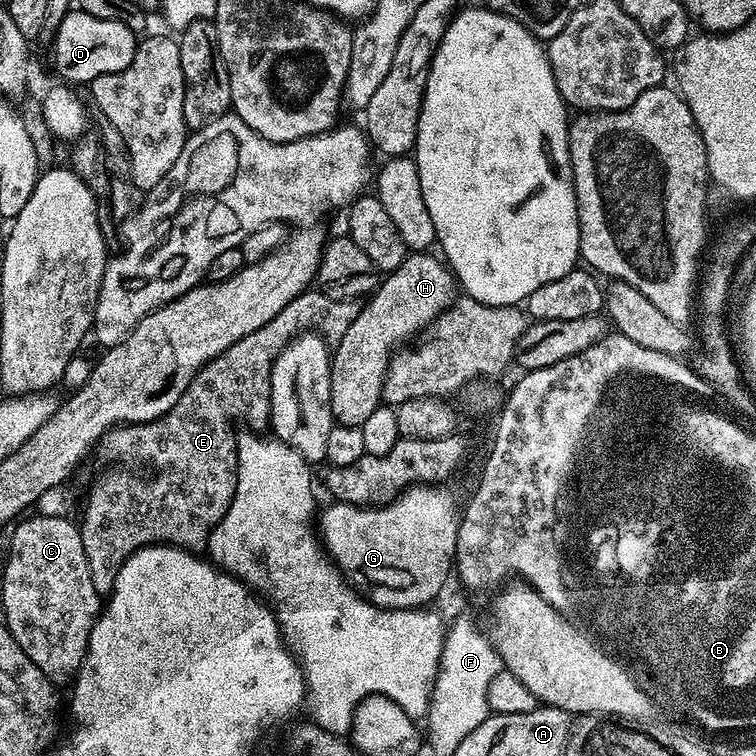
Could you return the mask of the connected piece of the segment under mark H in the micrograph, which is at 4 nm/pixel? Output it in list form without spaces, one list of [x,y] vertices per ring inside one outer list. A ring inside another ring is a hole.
[[[425,250],[405,256],[402,266],[381,279],[384,281],[380,289],[378,284],[367,297],[369,300],[363,301],[359,314],[354,322],[350,322],[346,334],[335,341],[330,374],[330,410],[336,424],[355,428],[367,425],[380,399],[386,396],[388,364],[394,353],[415,341],[447,308],[456,303],[458,281],[447,263],[439,255],[436,257],[432,254]]]

